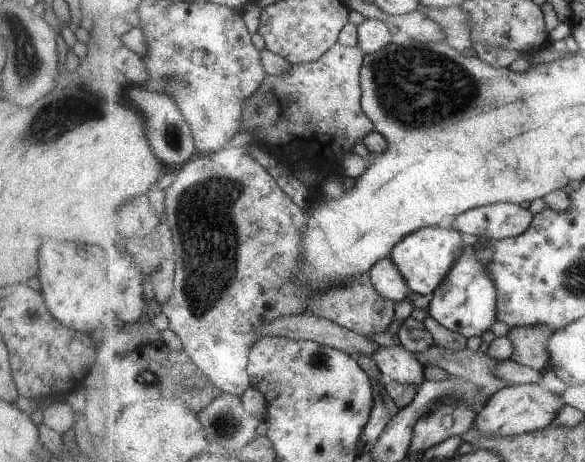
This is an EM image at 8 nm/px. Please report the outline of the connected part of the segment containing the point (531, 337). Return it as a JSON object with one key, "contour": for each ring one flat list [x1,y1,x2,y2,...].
{"contour":[[549,324,513,327,506,336,515,346,512,359,533,370,545,371,549,365,549,358,551,358,549,340,556,330]]}

